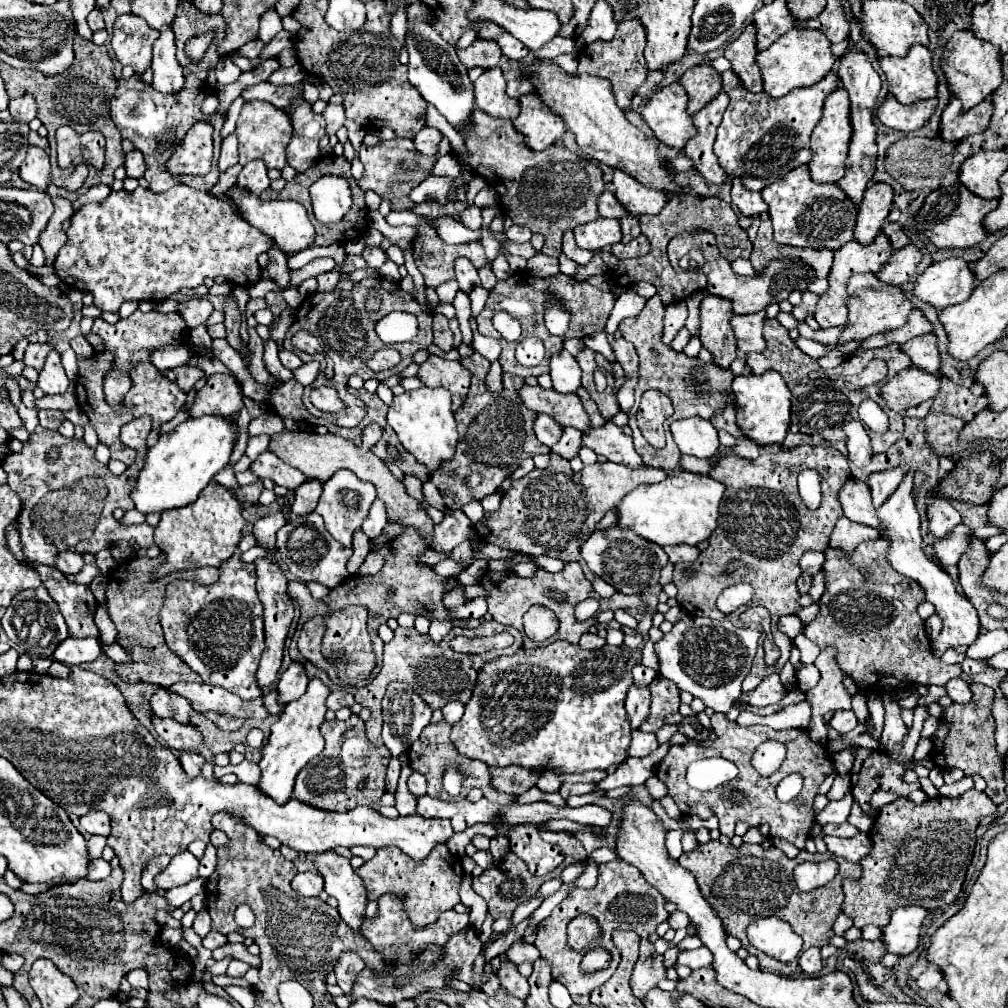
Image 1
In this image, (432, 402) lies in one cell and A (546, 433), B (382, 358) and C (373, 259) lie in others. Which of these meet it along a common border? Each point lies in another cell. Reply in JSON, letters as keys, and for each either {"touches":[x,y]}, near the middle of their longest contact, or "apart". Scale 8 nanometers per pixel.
{"A":"apart","B":"apart","C":"apart"}

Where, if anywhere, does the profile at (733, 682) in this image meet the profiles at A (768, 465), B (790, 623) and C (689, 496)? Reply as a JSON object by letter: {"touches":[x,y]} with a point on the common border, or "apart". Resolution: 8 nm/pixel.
{"A":{"touches":[716,619]},"B":"apart","C":"apart"}

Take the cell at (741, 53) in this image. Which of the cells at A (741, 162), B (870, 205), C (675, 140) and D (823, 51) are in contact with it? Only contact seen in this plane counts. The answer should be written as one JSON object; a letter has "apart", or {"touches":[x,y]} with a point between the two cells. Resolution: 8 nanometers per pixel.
{"A":{"touches":[743,84]},"B":"apart","C":"apart","D":{"touches":[760,70]}}

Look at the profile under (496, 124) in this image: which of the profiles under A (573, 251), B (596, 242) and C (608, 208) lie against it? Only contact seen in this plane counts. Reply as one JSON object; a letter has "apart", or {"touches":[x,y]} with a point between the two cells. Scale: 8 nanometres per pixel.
{"A":{"touches":[562,238]},"B":{"touches":[586,223]},"C":{"touches":[598,201]}}

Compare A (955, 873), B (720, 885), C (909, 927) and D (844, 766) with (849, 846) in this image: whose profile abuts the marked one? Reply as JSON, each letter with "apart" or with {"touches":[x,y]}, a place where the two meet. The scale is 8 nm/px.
{"A":{"touches":[871,848]},"B":{"touches":[843,858]},"C":"apart","D":"apart"}

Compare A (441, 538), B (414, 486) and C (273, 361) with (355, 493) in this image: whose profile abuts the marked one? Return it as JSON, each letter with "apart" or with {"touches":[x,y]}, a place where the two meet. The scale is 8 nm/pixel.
{"A":"apart","B":"apart","C":"apart"}

